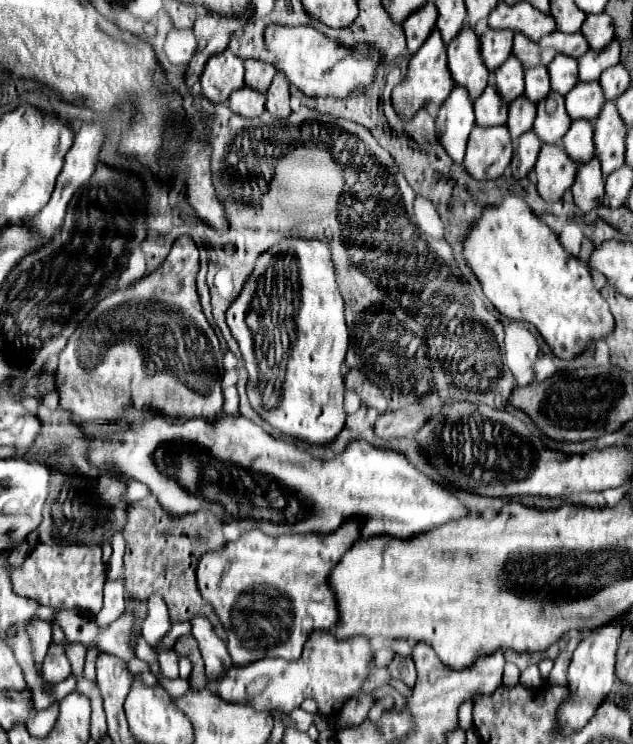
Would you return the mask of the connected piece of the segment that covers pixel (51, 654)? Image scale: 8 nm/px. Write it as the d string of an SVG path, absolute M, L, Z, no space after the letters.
M51 643L47 657L43 661L43 679L49 683L59 683L71 675L71 663L65 657L61 645Z

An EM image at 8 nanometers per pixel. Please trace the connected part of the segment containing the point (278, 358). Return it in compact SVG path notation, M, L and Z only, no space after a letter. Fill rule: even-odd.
M283 237L281 245L285 245L285 251L265 251L257 257L255 267L247 277L239 297L227 309L227 325L239 343L245 369L249 373L247 395L251 407L269 425L291 437L305 439L307 443L331 443L345 425L345 381L341 373L341 363L349 345L349 333L345 325L345 299L335 281L335 265L327 241ZM275 385L281 385L281 399L277 405Z

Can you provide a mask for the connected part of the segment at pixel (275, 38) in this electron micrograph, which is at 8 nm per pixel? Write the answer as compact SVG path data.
M269 25L265 29L265 43L267 49L277 55L277 69L281 69L287 81L299 87L309 97L349 99L353 93L369 89L373 85L377 69L381 65L381 53L375 47L367 43L345 47L309 25L301 27Z

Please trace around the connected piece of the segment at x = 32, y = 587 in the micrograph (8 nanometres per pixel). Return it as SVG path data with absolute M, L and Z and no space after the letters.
M37 543L35 549L29 553L21 569L13 567L11 573L15 593L23 597L33 597L41 605L57 607L57 609L87 609L89 613L97 613L103 605L103 583L105 583L105 565L101 561L101 547L99 545L45 545Z

